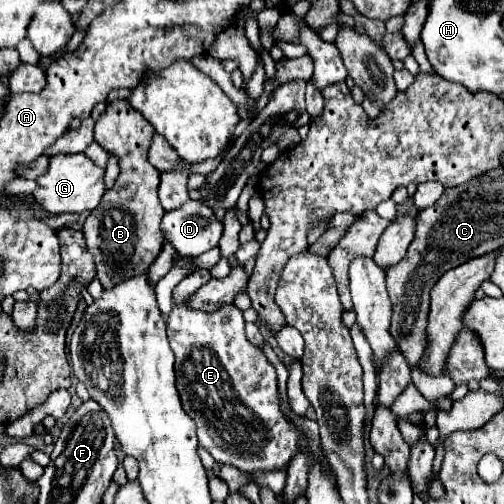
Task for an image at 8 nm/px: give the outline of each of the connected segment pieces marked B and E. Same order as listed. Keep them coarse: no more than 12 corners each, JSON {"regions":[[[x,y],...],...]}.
{"regions":[[[108,103],[94,141],[120,163],[84,223],[104,289],[164,245],[154,127]],[[236,305],[172,307],[176,387],[198,441],[288,471],[298,431]]]}

